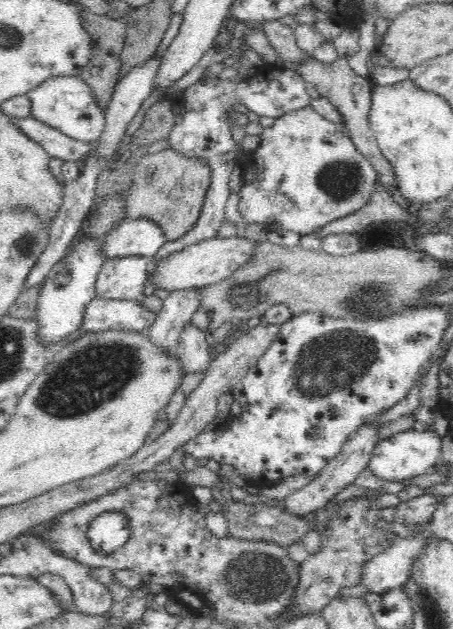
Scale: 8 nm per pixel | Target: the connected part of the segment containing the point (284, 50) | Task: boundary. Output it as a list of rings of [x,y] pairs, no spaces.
[[[278,19],[264,21],[260,28],[266,33],[268,41],[276,47],[280,59],[286,63],[286,68],[295,70],[296,65],[299,65],[304,59],[312,57],[297,45],[292,26],[287,26]]]

